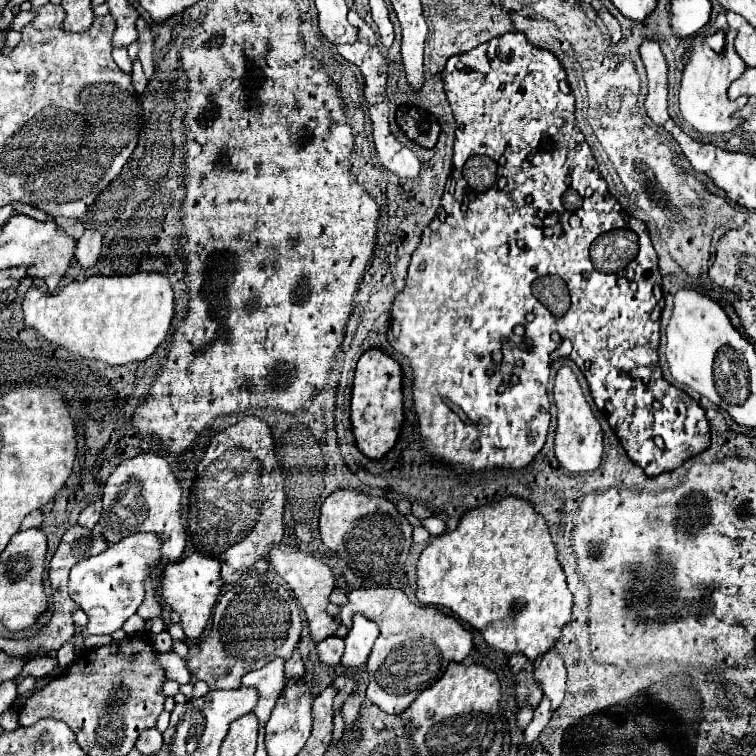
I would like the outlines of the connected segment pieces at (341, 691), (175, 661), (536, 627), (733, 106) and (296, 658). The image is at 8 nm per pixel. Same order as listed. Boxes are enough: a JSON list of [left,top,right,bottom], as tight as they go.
[[332,676,354,712],[158,652,191,684],[416,498,572,662],[680,30,747,134],[284,650,304,684]]

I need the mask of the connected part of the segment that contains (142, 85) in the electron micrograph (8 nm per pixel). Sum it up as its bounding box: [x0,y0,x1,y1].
[132,60,146,96]

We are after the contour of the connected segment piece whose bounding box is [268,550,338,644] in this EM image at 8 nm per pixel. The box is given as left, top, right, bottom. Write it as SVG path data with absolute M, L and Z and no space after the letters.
M270 550L268 562L288 582L288 586L292 588L296 600L304 608L304 614L306 614L306 620L308 620L308 628L310 628L312 640L318 644L318 642L326 640L328 636L334 636L334 632L338 630L338 624L336 624L334 618L330 618L326 614L328 596L334 590L334 574L332 574L332 570L320 558L310 556L310 554L302 554L302 552L290 552L288 554L288 552L280 552L280 550Z

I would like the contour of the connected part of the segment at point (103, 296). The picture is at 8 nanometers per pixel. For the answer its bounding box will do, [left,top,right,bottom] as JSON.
[22,272,174,366]

